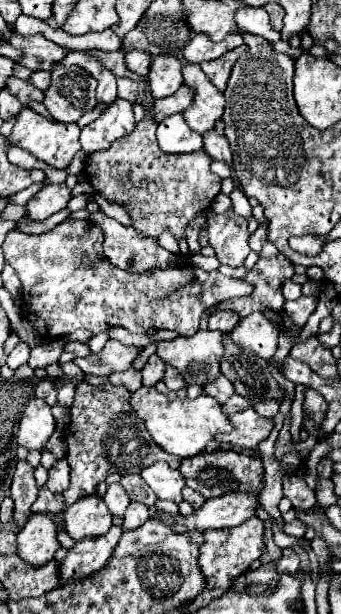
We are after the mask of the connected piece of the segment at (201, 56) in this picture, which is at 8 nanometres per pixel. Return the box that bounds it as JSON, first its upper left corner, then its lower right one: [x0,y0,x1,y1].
[183,32,243,64]

